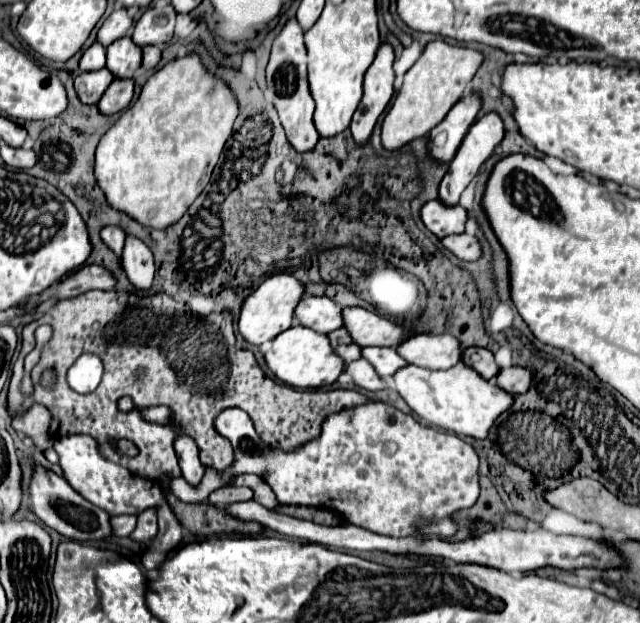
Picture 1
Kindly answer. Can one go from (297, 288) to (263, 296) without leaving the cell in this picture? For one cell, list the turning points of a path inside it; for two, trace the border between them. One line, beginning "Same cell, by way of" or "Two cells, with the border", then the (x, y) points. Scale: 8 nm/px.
Same cell, by way of (280, 289)

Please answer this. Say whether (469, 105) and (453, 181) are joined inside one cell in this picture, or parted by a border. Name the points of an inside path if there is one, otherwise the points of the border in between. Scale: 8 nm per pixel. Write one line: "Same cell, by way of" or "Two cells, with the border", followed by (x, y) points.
Two cells, with the border (449, 165), (457, 154), (471, 125), (478, 118)

